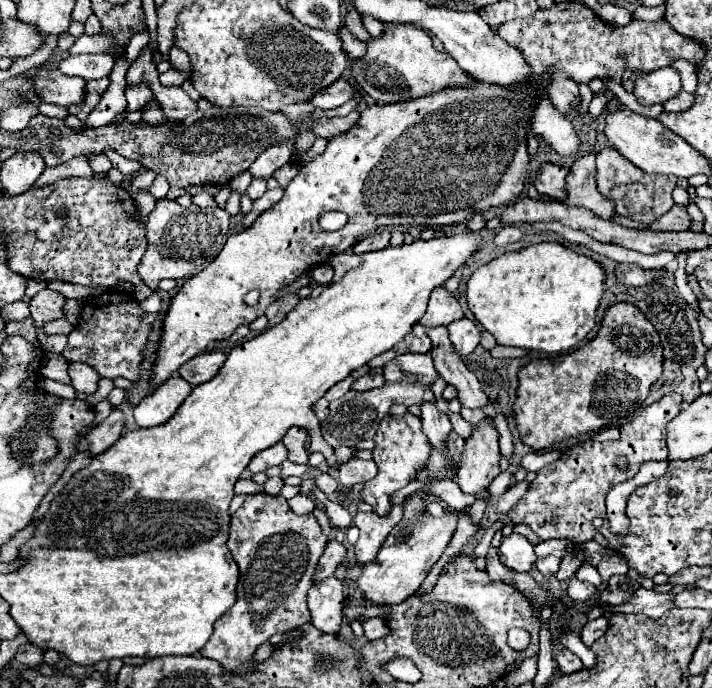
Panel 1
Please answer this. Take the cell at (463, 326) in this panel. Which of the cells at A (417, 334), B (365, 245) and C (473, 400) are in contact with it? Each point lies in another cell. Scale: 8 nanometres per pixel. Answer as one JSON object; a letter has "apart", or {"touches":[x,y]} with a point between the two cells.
{"A":"apart","B":"apart","C":{"touches":[452,343]}}

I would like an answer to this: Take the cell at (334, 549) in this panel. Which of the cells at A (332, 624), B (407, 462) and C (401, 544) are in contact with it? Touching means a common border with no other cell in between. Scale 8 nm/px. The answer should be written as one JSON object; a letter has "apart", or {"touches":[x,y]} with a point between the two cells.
{"A":{"touches":[323,579]},"B":"apart","C":"apart"}

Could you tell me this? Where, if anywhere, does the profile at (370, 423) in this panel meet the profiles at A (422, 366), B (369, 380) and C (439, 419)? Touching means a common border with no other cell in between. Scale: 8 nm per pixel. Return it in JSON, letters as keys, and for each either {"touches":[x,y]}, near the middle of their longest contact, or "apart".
{"A":{"touches":[408,382]},"B":{"touches":[368,389]},"C":{"touches":[428,401]}}

